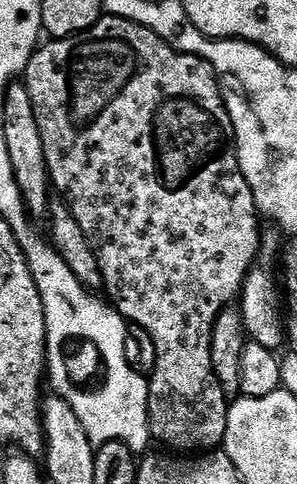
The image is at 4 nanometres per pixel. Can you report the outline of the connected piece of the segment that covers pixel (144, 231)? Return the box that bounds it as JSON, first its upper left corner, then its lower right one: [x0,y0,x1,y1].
[23,16,263,452]

